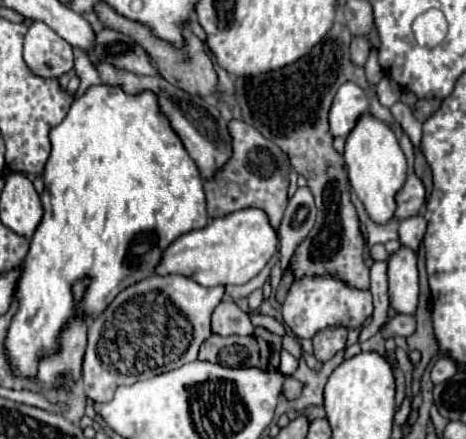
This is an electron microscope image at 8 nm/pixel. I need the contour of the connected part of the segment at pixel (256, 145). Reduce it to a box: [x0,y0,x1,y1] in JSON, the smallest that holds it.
[205,120,289,230]

